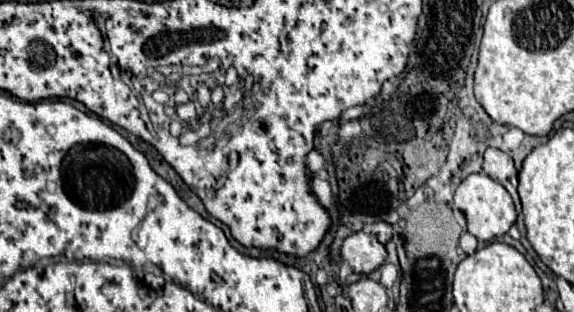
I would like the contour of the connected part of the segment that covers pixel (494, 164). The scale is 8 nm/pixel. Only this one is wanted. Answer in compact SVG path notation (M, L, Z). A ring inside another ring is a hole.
M489 147L485 151L485 161L483 161L483 168L479 173L487 173L491 179L505 183L507 179L511 179L515 175L513 159L509 153Z

